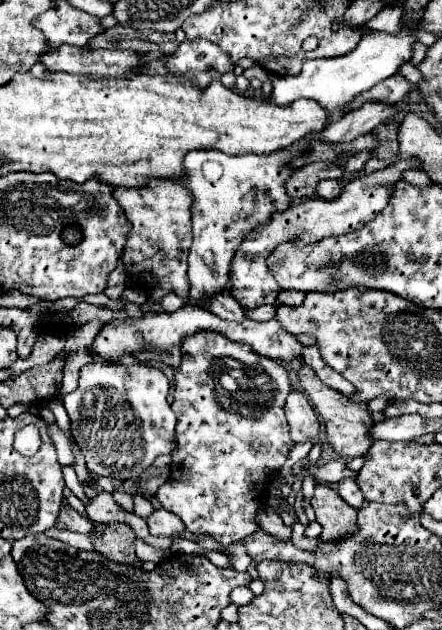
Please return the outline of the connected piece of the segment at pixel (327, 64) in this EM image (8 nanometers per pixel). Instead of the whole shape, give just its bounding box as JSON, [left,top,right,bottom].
[267,25,415,117]

